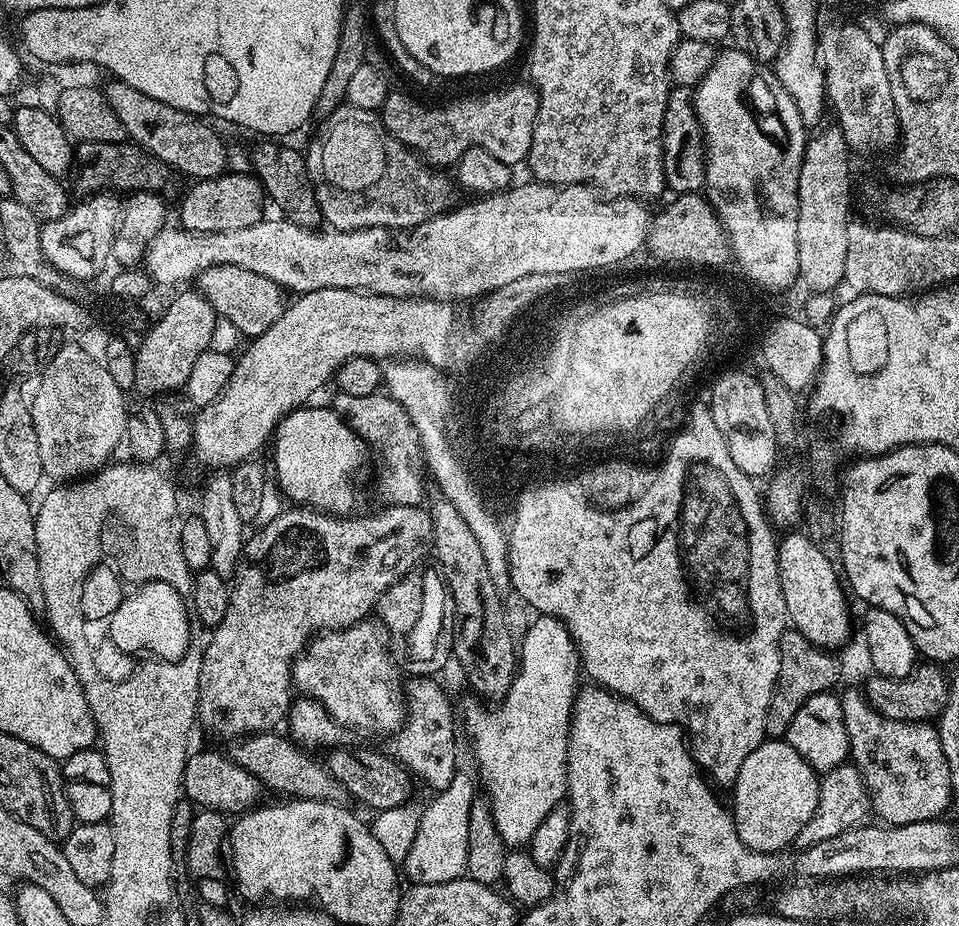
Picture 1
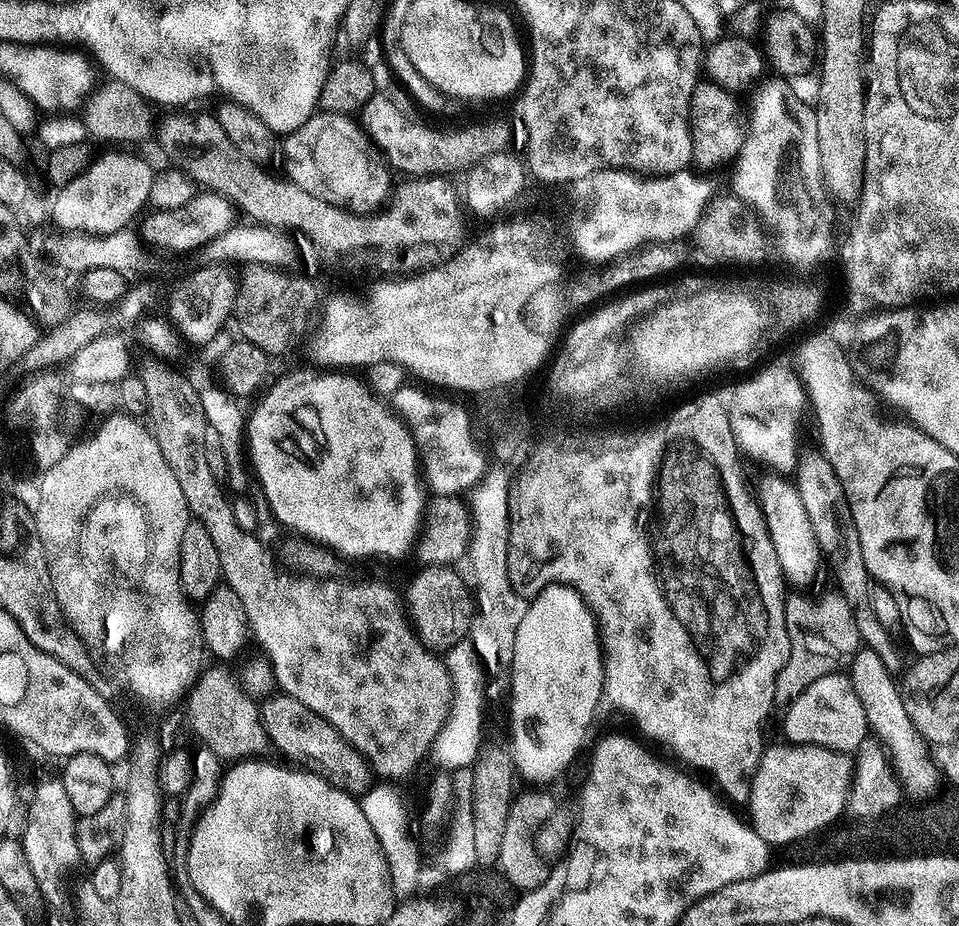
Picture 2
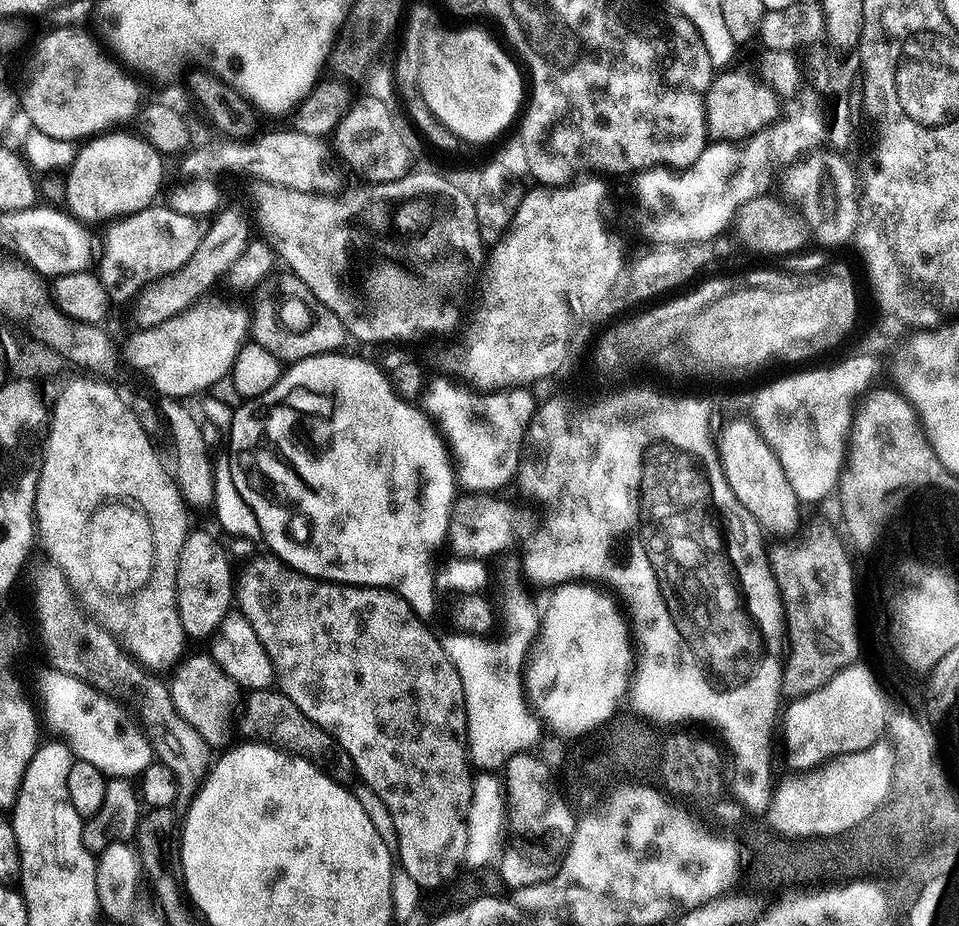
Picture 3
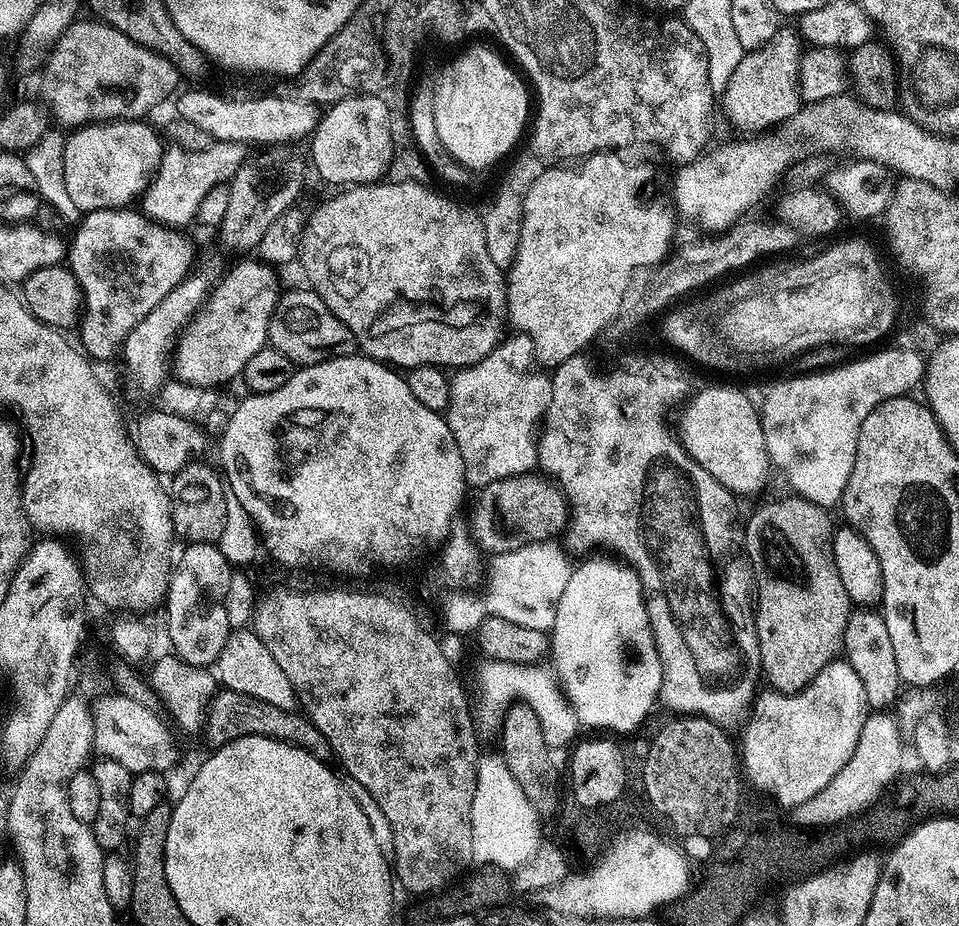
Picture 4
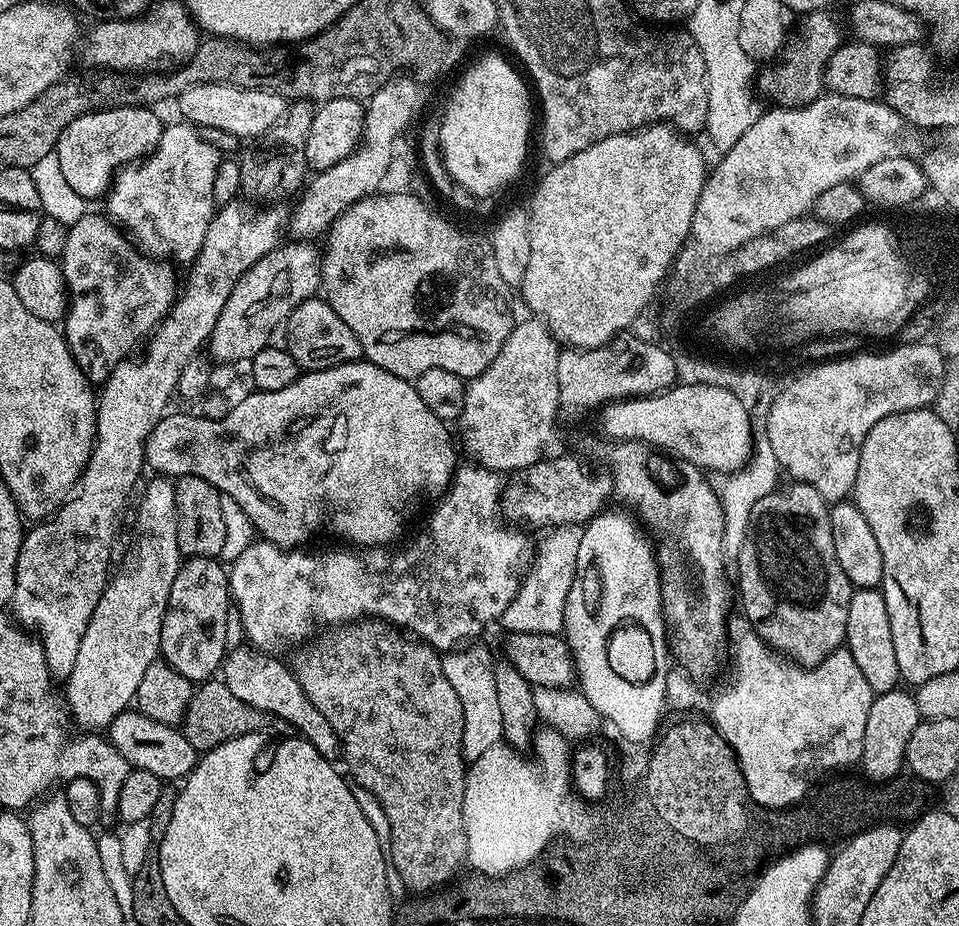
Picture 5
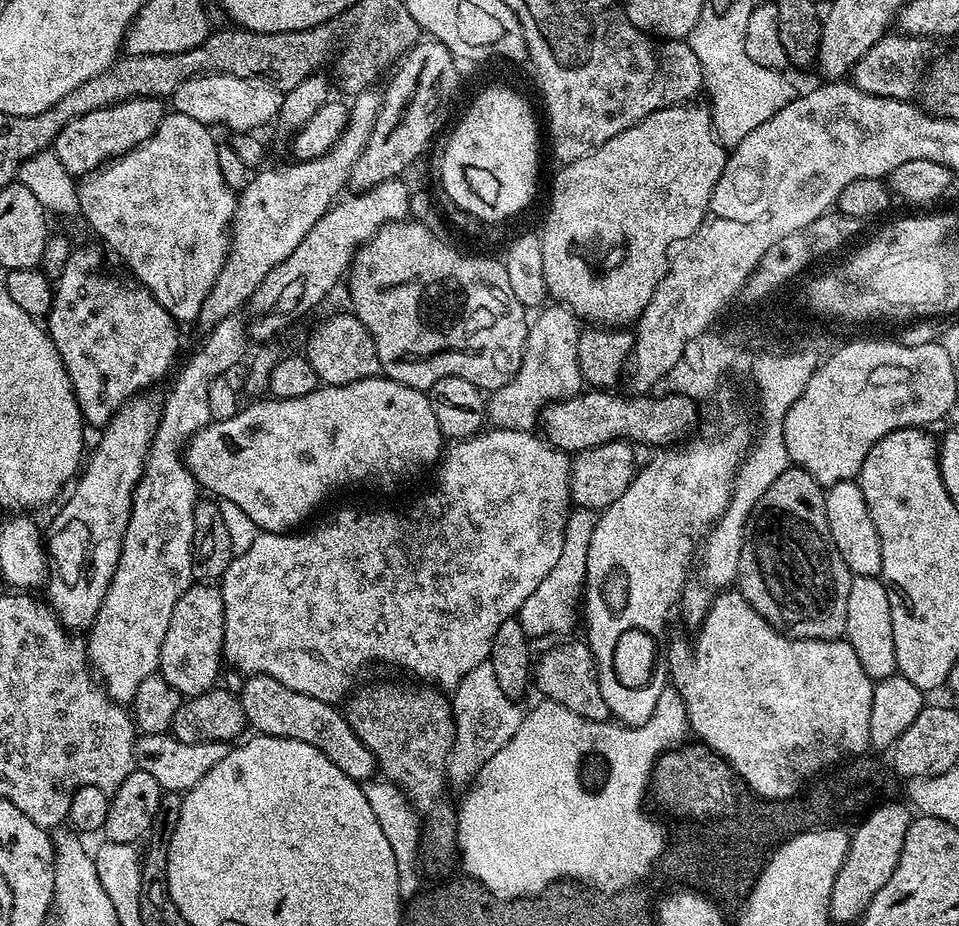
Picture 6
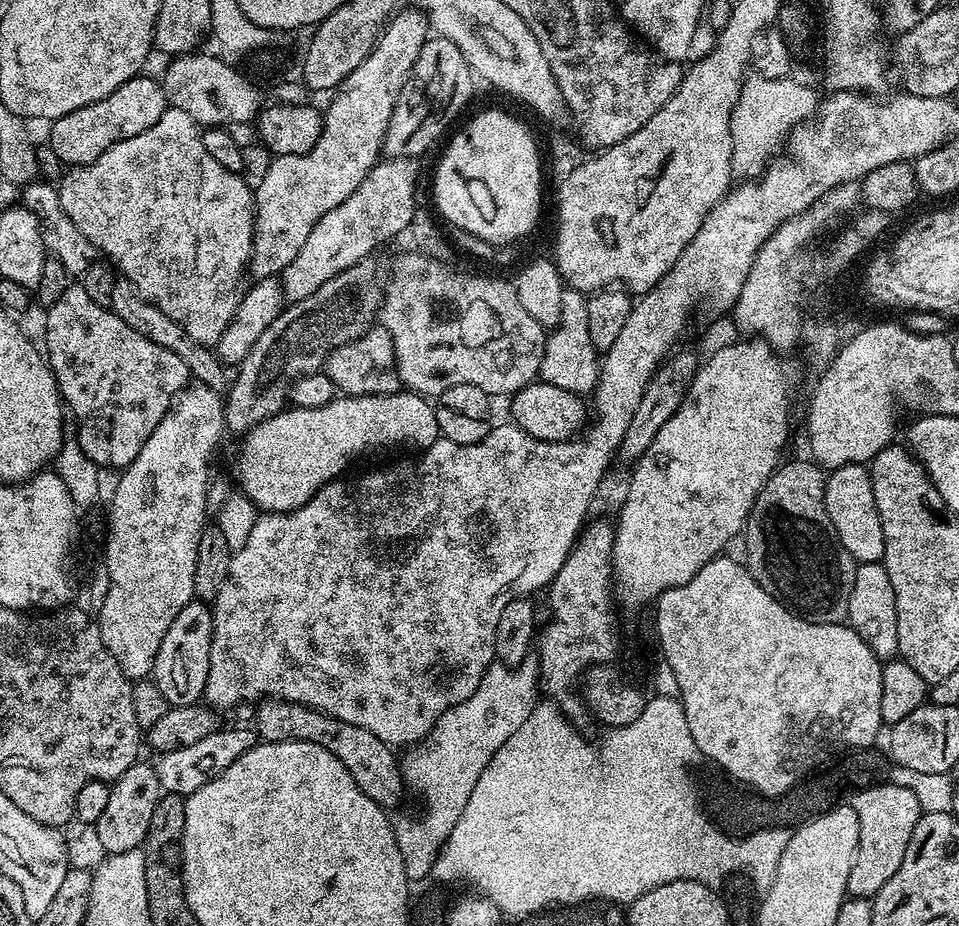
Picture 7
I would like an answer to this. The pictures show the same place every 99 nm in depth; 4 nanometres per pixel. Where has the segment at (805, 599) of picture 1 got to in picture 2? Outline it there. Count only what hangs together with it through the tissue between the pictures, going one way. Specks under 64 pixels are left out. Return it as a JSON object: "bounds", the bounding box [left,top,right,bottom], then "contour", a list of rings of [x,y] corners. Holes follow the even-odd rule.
{"bounds":[758,478,822,590],"contour":[[[772,478],[764,488],[764,493],[759,493],[758,503],[760,513],[764,515],[764,525],[768,528],[770,542],[774,546],[774,554],[778,558],[781,577],[793,584],[793,589],[804,590],[808,583],[816,576],[816,571],[822,568],[820,547],[810,530],[809,519],[801,504],[801,499],[796,494],[796,485],[788,478]]]}

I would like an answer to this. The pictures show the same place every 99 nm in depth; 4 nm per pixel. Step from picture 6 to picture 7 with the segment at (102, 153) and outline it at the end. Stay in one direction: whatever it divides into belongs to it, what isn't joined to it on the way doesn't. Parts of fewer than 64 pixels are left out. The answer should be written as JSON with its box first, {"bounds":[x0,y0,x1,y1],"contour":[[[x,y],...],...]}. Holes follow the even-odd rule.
{"bounds":[47,74,169,165],"contour":[[[137,74],[122,86],[118,86],[118,90],[114,90],[106,98],[51,121],[52,129],[48,132],[47,143],[54,150],[54,154],[58,154],[61,165],[92,164],[103,152],[110,150],[110,146],[134,134],[142,134],[142,130],[150,130],[150,126],[154,126],[154,122],[162,118],[167,107],[169,103],[164,97],[163,83]]]}

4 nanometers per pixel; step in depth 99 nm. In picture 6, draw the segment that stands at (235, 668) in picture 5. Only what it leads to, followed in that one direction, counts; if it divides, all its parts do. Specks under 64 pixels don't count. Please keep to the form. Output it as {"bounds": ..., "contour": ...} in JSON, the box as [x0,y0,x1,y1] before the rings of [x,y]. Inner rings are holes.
{"bounds":[238,675,374,782],"contour":[[[249,675],[248,680],[238,688],[240,705],[246,714],[249,725],[257,733],[265,736],[281,736],[298,742],[306,742],[317,748],[342,774],[346,774],[357,782],[367,782],[374,776],[374,761],[366,746],[354,734],[348,720],[343,713],[333,704],[322,702],[310,694],[302,694],[290,690],[269,676]]]}

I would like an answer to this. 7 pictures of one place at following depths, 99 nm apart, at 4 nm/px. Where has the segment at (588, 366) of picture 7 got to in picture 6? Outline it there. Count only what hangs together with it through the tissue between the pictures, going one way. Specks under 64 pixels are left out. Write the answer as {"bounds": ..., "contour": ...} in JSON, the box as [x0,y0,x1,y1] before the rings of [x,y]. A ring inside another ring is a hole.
{"bounds":[487,302,582,432],"contour":[[[555,302],[549,303],[540,314],[537,320],[533,319],[529,323],[528,342],[524,345],[520,369],[512,375],[510,382],[506,382],[506,386],[495,389],[491,393],[492,400],[490,396],[487,401],[487,419],[489,416],[497,428],[532,432],[549,404],[581,391],[582,377],[578,366],[581,321],[563,304]]]}

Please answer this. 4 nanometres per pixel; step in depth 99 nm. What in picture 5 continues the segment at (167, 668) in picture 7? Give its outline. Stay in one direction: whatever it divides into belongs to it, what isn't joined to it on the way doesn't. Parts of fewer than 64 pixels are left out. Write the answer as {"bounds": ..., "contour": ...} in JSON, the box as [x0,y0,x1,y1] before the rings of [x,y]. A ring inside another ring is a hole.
{"bounds":[160,556,230,682],"contour":[[[193,556],[181,563],[170,588],[168,609],[160,635],[160,656],[182,678],[207,682],[221,671],[228,644],[228,608],[230,612],[229,573],[219,559]]]}

